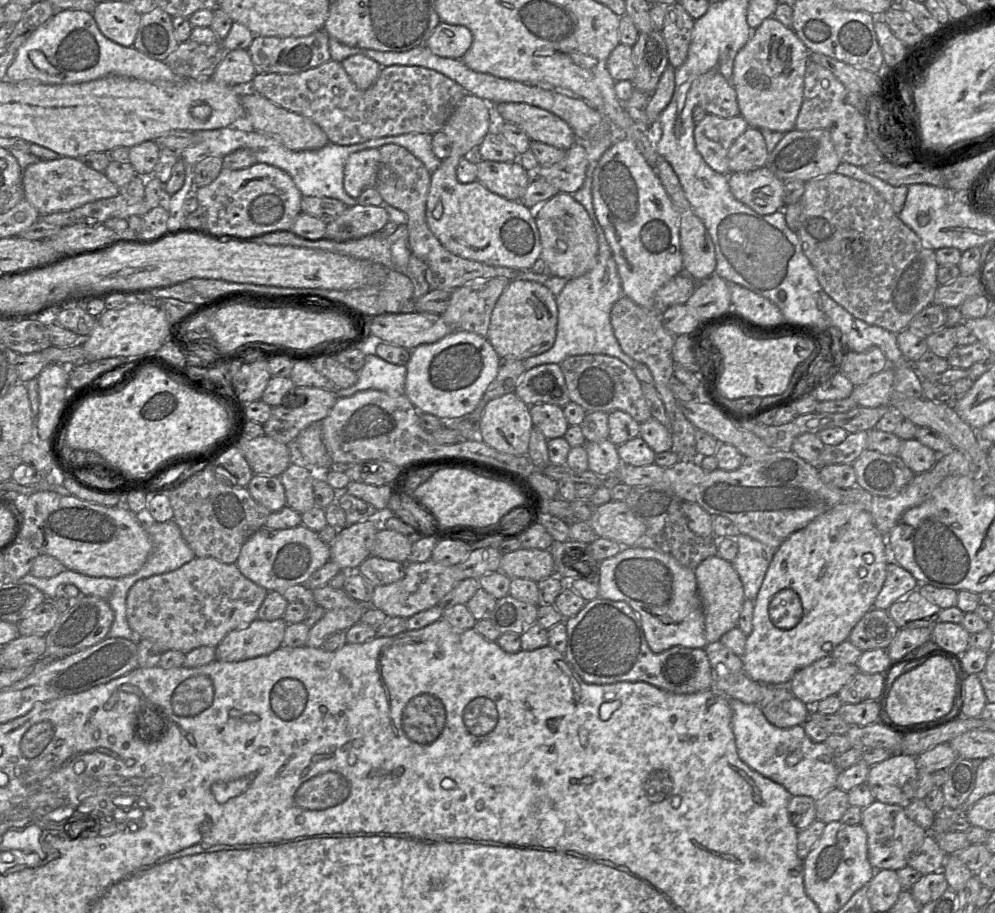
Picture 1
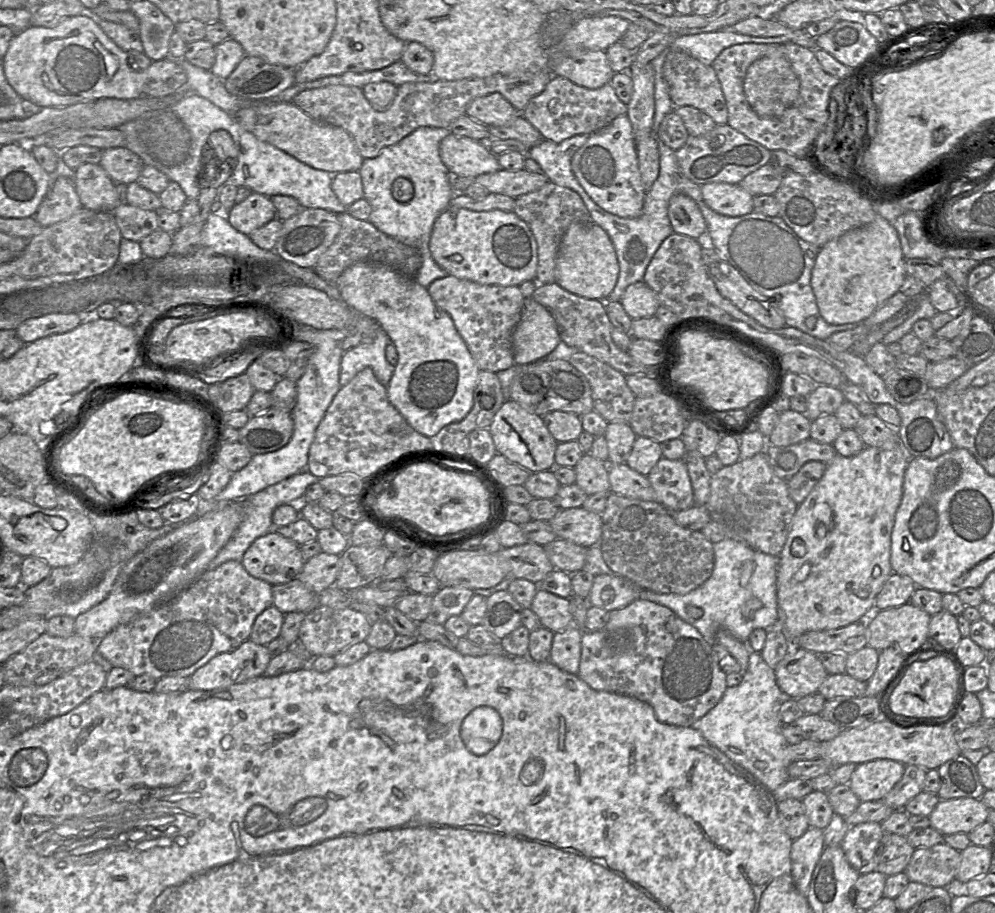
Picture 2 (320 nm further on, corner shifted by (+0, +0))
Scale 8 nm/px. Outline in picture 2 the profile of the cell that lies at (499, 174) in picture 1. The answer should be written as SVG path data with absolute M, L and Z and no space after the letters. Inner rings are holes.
M449 134L441 141L439 153L453 177L476 177L501 169L497 156L485 143L465 136Z

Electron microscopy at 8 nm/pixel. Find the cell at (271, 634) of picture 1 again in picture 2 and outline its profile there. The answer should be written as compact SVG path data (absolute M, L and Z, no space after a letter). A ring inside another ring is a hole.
M248 639L235 650L220 653L190 676L190 690L216 690L245 682L263 675L272 656L266 645Z

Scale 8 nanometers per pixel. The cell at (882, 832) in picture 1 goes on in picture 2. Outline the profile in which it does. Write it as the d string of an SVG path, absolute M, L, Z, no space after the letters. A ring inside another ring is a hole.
M865 822L851 826L841 842L850 865L859 873L875 871L876 855L885 832L881 823Z

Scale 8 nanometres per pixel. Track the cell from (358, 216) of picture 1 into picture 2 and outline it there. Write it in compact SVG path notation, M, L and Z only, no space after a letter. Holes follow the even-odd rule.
M304 208L282 223L281 235L274 251L284 260L300 267L312 268L320 255L333 243L341 229L337 213L321 208Z

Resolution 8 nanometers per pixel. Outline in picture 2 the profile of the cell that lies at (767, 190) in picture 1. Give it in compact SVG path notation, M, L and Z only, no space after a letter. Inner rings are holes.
M710 183L701 189L706 205L721 215L739 217L754 211L754 196L739 184Z

